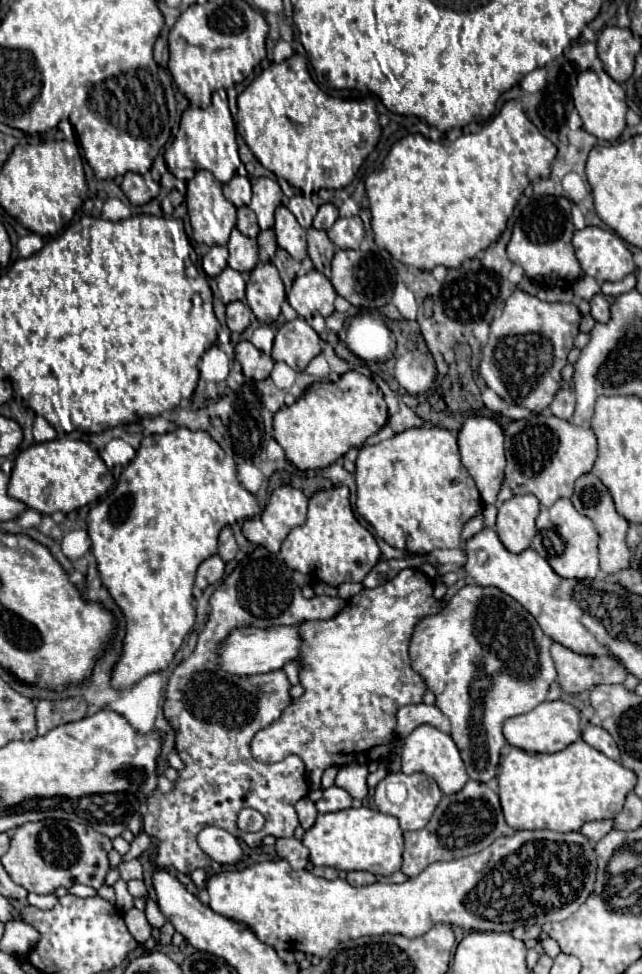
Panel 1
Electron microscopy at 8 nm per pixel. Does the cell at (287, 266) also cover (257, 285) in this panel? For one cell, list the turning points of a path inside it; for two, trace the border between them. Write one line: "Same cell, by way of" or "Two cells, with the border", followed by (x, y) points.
Two cells, with the border (272, 263), (276, 266), (277, 270), (279, 271), (279, 275), (281, 277), (281, 280), (283, 281), (283, 284), (285, 286), (285, 292), (287, 294)

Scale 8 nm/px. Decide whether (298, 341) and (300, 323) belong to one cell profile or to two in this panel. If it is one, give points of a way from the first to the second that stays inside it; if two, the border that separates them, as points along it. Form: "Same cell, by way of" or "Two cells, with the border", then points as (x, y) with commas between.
Same cell, by way of (303, 335)

